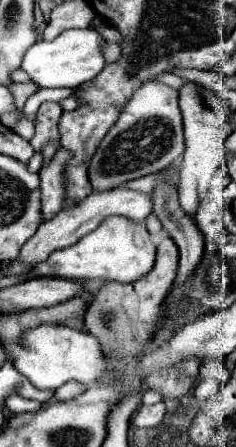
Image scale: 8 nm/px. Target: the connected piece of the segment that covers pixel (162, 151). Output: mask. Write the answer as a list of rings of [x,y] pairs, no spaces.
[[[150,80],[144,82],[144,86],[140,86],[122,106],[118,120],[92,154],[88,162],[88,180],[96,192],[106,192],[128,180],[160,172],[176,162],[182,154],[184,136],[182,114],[178,108],[178,90]]]

